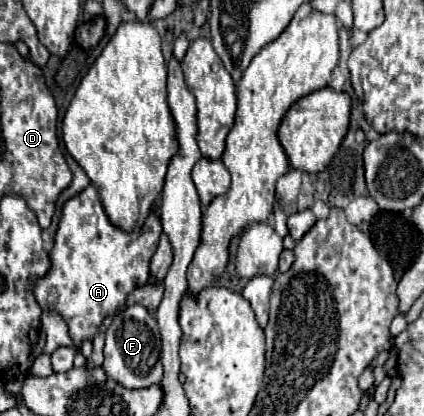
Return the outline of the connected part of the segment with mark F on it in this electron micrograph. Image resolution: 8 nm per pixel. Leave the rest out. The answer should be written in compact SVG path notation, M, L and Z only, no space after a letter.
M131 305L113 319L105 339L103 369L111 379L129 389L145 389L153 383L161 383L161 333L157 331L155 317L143 305Z

